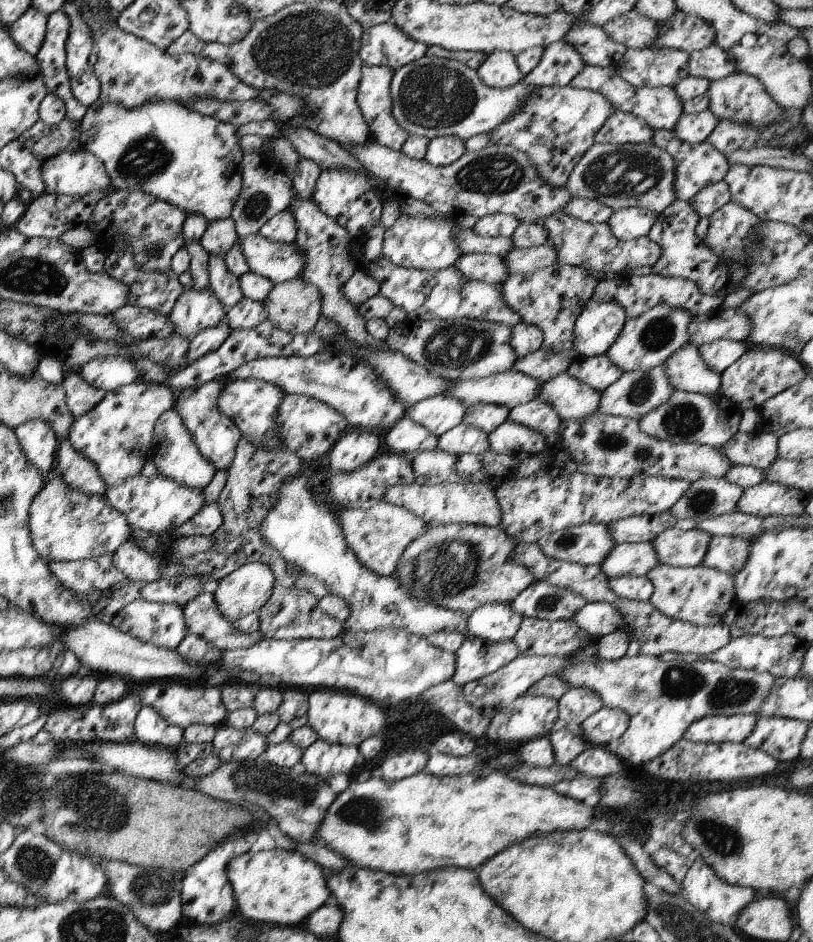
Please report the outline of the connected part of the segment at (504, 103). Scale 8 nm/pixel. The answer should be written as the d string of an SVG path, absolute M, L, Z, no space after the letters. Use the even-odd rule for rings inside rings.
M423 55L419 60L408 62L392 71L389 98L391 98L393 120L408 135L422 136L429 140L440 136L455 136L459 140L466 141L471 136L493 130L503 120L511 118L511 114L515 114L515 110L525 104L531 90L533 90L532 86L523 86L521 82L507 88L489 88L479 80L476 70L465 64L453 59L429 58Z

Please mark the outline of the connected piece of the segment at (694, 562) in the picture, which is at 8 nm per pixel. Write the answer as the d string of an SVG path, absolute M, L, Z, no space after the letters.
M671 527L657 534L651 544L658 563L673 567L694 567L701 564L711 537L703 530L693 528L682 531Z

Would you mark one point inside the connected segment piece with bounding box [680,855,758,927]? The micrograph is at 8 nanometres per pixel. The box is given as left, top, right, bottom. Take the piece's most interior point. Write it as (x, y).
(721, 902)

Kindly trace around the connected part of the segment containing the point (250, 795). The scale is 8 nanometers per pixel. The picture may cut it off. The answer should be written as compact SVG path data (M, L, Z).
M261 756L253 762L220 762L217 768L201 778L195 778L189 786L211 796L211 798L255 804L275 819L277 826L294 842L309 844L317 841L315 832L323 822L325 810L335 800L339 792L334 792L321 775L307 774L300 766L294 768L278 767L269 764Z

